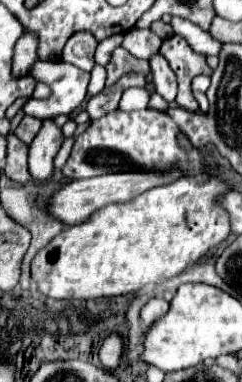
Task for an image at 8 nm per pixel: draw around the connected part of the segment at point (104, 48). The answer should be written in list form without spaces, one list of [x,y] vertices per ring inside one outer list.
[[[113,34],[105,41],[101,41],[97,45],[97,51],[95,51],[95,63],[99,65],[107,65],[111,61],[111,53],[115,47],[119,47],[123,42],[123,34]]]

